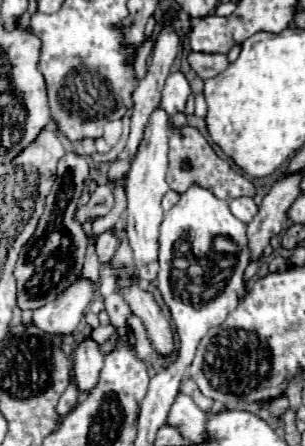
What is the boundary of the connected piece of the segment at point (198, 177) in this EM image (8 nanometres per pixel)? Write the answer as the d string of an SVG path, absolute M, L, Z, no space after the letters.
M189 125L175 131L169 139L167 183L177 193L185 193L191 183L197 183L199 187L209 189L215 197L225 199L225 201L231 201L231 199L237 199L237 197L255 197L253 183L245 175L233 171L231 163L221 159L213 151L213 147L207 143L207 139L195 127L189 127Z

